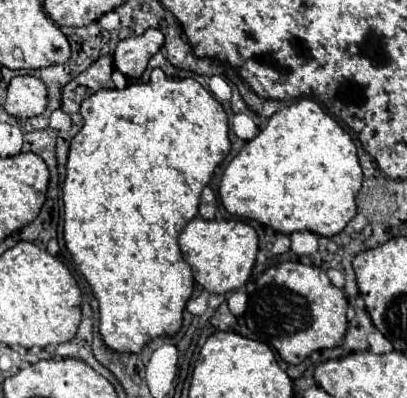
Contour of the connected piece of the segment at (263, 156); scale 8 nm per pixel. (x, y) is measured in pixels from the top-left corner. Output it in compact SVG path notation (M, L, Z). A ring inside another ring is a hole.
M299 99L289 107L277 111L267 127L257 133L225 167L219 185L219 197L223 207L245 221L257 221L273 227L279 233L313 231L323 237L333 237L357 215L355 197L361 189L363 173L357 161L357 149L351 135L321 109L313 99Z

